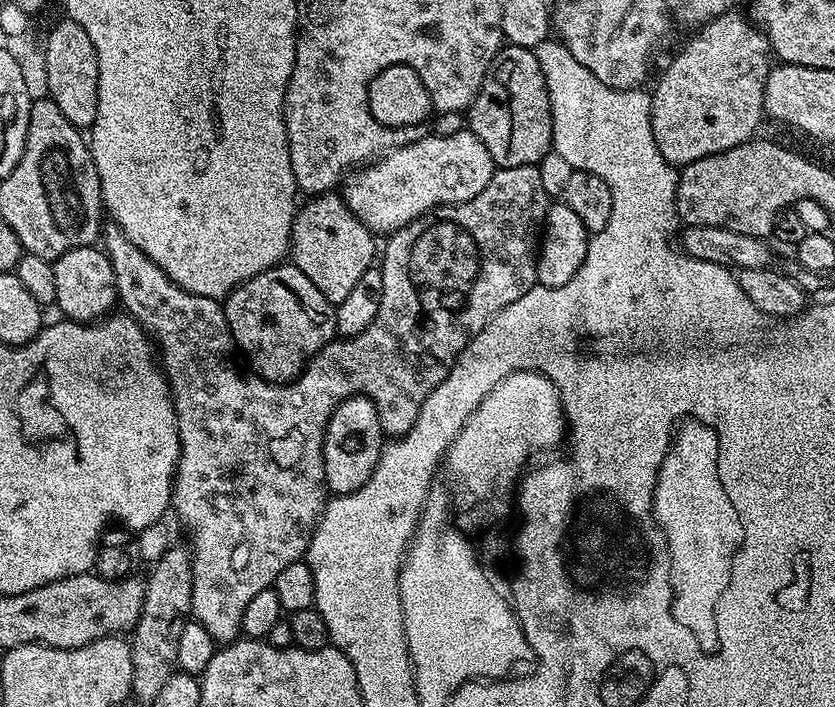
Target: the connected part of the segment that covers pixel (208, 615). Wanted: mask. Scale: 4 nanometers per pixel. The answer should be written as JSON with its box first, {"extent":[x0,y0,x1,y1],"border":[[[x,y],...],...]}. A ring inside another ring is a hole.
{"extent":[102,164,550,642],"border":[[[535,164],[530,166],[510,166],[509,168],[496,168],[492,173],[490,182],[481,190],[481,192],[474,198],[470,198],[466,202],[461,204],[442,204],[438,208],[432,209],[425,216],[420,216],[417,220],[412,220],[407,224],[405,228],[399,228],[396,232],[391,233],[387,237],[388,245],[383,245],[382,248],[382,260],[384,256],[384,264],[380,268],[382,274],[382,302],[378,302],[378,314],[374,314],[374,322],[370,322],[370,326],[366,326],[366,330],[362,330],[362,334],[354,334],[353,336],[346,336],[343,338],[333,338],[316,353],[315,356],[309,360],[304,371],[300,373],[296,379],[290,381],[289,384],[272,384],[269,380],[263,380],[261,376],[256,375],[251,370],[245,370],[239,368],[234,361],[231,360],[232,352],[234,353],[234,345],[232,342],[232,335],[230,334],[230,326],[226,322],[226,314],[224,313],[224,305],[220,300],[214,298],[206,298],[202,294],[190,294],[182,286],[178,286],[167,274],[162,270],[162,266],[158,266],[150,258],[146,258],[146,254],[142,254],[142,250],[138,250],[138,246],[134,246],[134,242],[130,242],[130,238],[126,238],[126,234],[121,230],[119,225],[115,222],[105,223],[102,229],[102,250],[107,254],[110,266],[114,270],[114,282],[116,283],[116,294],[119,303],[122,305],[123,311],[127,312],[129,316],[133,316],[141,326],[144,327],[144,331],[148,333],[153,345],[158,349],[162,355],[168,359],[168,368],[172,371],[172,380],[176,383],[176,397],[174,397],[174,403],[176,406],[176,414],[180,417],[180,461],[176,467],[176,479],[172,481],[172,503],[170,505],[171,511],[176,511],[176,516],[180,519],[182,527],[188,531],[187,543],[190,545],[190,551],[192,554],[192,615],[191,619],[197,624],[206,626],[206,631],[211,634],[217,642],[231,642],[241,635],[240,627],[242,626],[242,614],[246,614],[246,606],[252,599],[258,595],[261,590],[273,587],[278,578],[278,574],[282,574],[282,570],[286,570],[286,566],[290,566],[294,562],[304,560],[308,554],[308,547],[312,541],[312,535],[316,532],[316,527],[320,521],[320,517],[324,514],[324,506],[330,499],[330,493],[328,491],[328,485],[324,483],[324,431],[328,425],[328,419],[330,414],[335,408],[348,396],[368,396],[374,402],[374,406],[378,410],[380,415],[380,421],[384,427],[384,435],[388,438],[395,438],[398,436],[405,436],[409,430],[414,426],[414,422],[418,422],[418,414],[422,410],[422,402],[426,402],[426,398],[430,398],[430,394],[434,394],[434,390],[438,390],[438,386],[442,386],[442,382],[446,378],[446,374],[450,374],[450,370],[456,365],[456,360],[462,354],[462,350],[466,350],[466,346],[472,341],[473,336],[477,336],[481,330],[486,327],[490,322],[490,318],[494,318],[494,314],[498,314],[498,310],[502,310],[506,306],[510,306],[510,302],[515,302],[516,299],[522,298],[522,294],[526,294],[526,290],[537,287],[536,283],[536,258],[538,255],[538,233],[541,231],[544,216],[548,213],[548,205],[550,203],[550,197],[546,194],[546,190],[542,190],[542,174],[539,167]]]}

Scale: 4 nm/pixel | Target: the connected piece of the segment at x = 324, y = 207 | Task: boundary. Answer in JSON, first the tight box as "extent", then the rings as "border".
{"extent":[290,191,378,305],"border":[[[335,191],[313,196],[308,205],[297,211],[292,221],[292,238],[290,241],[290,260],[295,264],[332,305],[338,305],[346,299],[358,278],[373,267],[378,256],[377,237],[362,221],[348,209],[343,195]]]}

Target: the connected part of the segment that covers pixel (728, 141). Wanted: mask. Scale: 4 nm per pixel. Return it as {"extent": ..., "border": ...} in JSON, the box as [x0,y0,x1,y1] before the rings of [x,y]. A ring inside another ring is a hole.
{"extent":[651,10,770,166],"border":[[[729,10],[707,21],[701,27],[704,29],[669,62],[656,89],[651,89],[654,142],[658,142],[662,158],[666,158],[670,165],[683,166],[698,162],[698,158],[744,144],[757,135],[756,127],[760,119],[765,119],[764,91],[770,71],[768,40],[747,15],[739,16],[738,13]]]}

